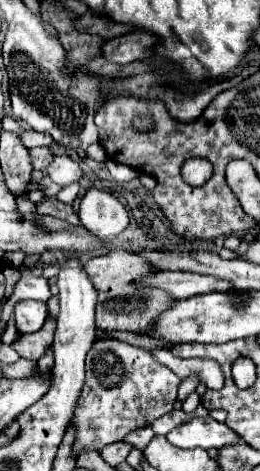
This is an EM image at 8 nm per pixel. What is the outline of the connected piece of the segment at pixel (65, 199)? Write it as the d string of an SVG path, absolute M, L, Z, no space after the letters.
M72 183L72 185L68 185L68 187L62 187L56 197L58 197L62 203L72 203L72 201L78 197L78 191L80 191L80 185L78 185L78 183Z

